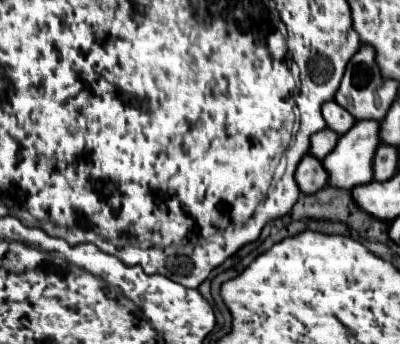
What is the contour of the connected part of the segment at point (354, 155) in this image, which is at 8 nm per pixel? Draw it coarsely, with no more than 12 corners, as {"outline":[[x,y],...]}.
{"outline":[[361,120],[323,160],[333,188],[373,178],[377,122]]}

